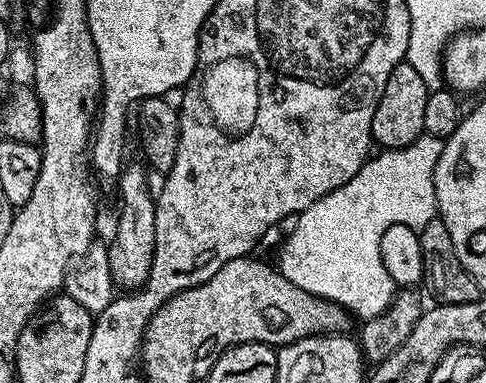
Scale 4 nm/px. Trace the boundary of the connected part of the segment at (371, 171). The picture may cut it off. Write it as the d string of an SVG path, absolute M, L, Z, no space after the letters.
M423 136L401 149L385 149L369 156L363 167L342 187L318 199L304 213L297 216L296 225L283 243L276 267L284 278L296 287L310 291L310 295L333 301L348 310L353 318L367 319L382 315L398 292L390 271L382 263L380 244L386 227L408 225L421 230L438 216L436 208L436 188L434 187L434 167L444 150L444 141L439 137Z

